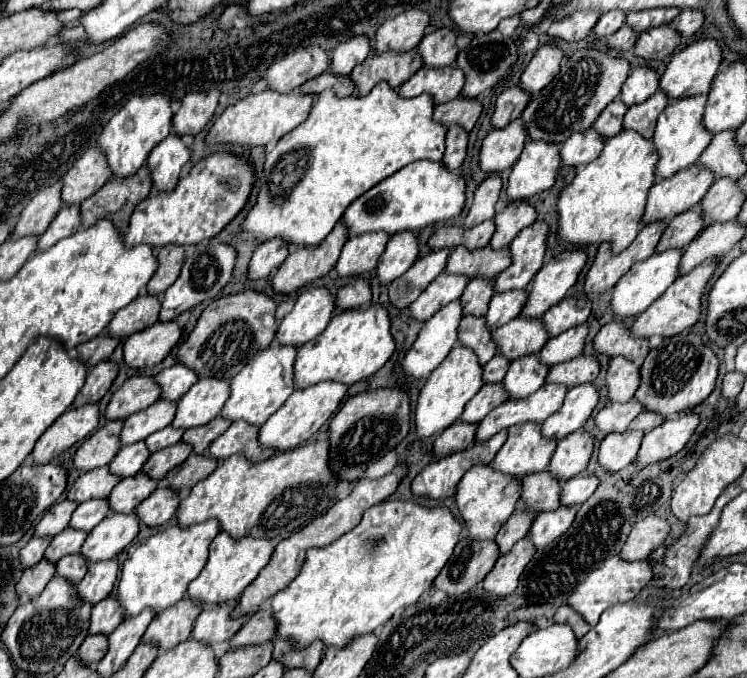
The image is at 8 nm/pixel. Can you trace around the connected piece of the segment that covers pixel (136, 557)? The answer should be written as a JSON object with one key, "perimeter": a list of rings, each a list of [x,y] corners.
{"perimeter":[[[206,521],[186,529],[174,525],[136,543],[132,555],[122,565],[118,581],[118,601],[124,617],[136,617],[144,609],[152,609],[154,615],[160,615],[164,609],[184,599],[188,583],[202,571],[208,559],[208,547],[218,533],[218,521]]]}

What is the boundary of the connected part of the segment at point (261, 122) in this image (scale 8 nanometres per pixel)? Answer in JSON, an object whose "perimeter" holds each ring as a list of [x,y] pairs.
{"perimeter":[[[262,91],[256,95],[248,95],[240,99],[238,103],[230,105],[210,127],[206,135],[206,145],[238,145],[238,147],[266,147],[268,143],[276,143],[286,133],[290,133],[294,127],[298,127],[308,111],[312,107],[312,97],[298,95],[298,91],[292,91],[290,95],[274,93],[274,91]]]}

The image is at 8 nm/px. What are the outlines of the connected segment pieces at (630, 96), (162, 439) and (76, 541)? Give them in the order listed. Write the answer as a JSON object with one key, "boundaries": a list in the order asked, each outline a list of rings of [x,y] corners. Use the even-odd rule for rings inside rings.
{"boundaries":[[[[638,67],[624,81],[618,99],[624,105],[632,107],[632,105],[644,103],[656,91],[658,91],[658,75],[656,75],[656,71],[654,69],[648,69],[648,67]]],[[[166,427],[166,429],[160,429],[160,431],[152,433],[144,443],[146,443],[146,447],[148,447],[150,453],[156,453],[156,451],[160,451],[160,449],[166,449],[166,447],[178,443],[180,437],[182,437],[182,433],[184,433],[184,431]]],[[[64,529],[60,535],[56,535],[50,543],[50,547],[44,553],[44,559],[48,559],[50,563],[58,563],[62,557],[78,553],[82,543],[86,539],[84,531],[74,531],[74,529]]]]}

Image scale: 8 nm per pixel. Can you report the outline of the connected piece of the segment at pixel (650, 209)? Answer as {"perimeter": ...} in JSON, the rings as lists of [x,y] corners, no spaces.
{"perimeter":[[[690,167],[680,171],[680,175],[656,181],[648,191],[646,211],[642,215],[642,223],[654,223],[654,221],[668,221],[694,205],[700,203],[702,195],[706,195],[708,187],[714,183],[706,171],[698,171],[698,167]]]}

